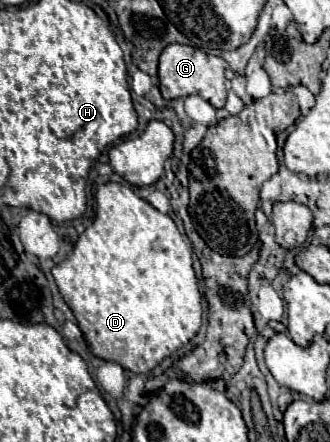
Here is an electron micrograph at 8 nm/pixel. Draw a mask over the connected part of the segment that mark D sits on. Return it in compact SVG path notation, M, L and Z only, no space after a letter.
M114 181L100 185L100 187L96 189L96 205L98 205L98 207L96 207L96 219L94 219L94 223L78 237L72 255L52 269L52 275L54 275L54 279L56 279L56 285L58 285L58 289L60 289L62 297L64 297L64 301L66 301L66 305L74 311L74 317L76 317L76 321L78 321L78 327L80 327L80 331L84 333L84 337L86 337L86 341L88 341L92 353L94 353L96 357L100 357L100 359L116 361L118 365L122 365L122 369L126 369L126 371L130 371L130 373L148 373L148 371L152 371L164 357L172 355L178 347L186 345L186 343L198 333L198 329L200 329L200 325L202 325L202 299L200 299L198 281L196 281L196 275L194 275L194 269L192 269L192 249L190 249L190 245L184 243L184 239L182 239L182 235L180 235L176 223L174 223L168 215L164 215L164 213L160 213L158 209L154 209L148 201L140 199L128 185L114 183Z

